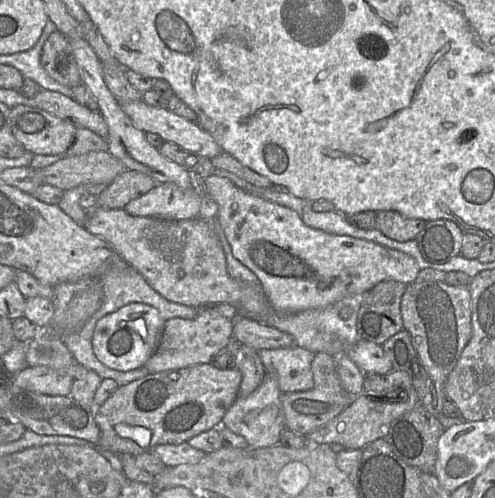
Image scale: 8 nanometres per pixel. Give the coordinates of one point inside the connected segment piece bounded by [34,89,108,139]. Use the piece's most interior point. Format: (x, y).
(64, 107)

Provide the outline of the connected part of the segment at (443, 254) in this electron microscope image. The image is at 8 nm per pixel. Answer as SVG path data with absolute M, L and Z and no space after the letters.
M450 220L428 221L415 238L424 260L445 263L460 254L463 232Z

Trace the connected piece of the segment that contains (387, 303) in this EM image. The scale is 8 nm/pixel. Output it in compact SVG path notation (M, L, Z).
M384 280L365 293L356 320L360 339L382 345L404 329L400 306L406 286Z

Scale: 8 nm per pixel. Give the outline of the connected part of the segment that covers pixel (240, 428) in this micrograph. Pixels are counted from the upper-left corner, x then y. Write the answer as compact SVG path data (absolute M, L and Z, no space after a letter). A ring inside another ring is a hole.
M266 373L260 386L247 397L237 397L222 418L221 425L244 437L250 448L266 448L279 444L285 426L281 390L274 375Z

